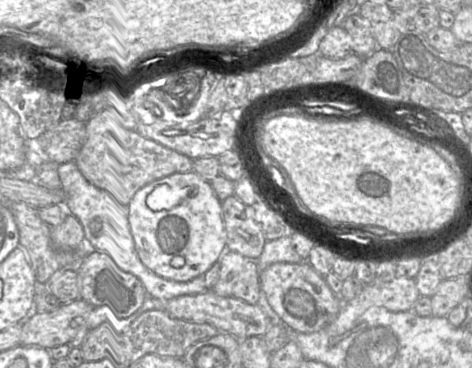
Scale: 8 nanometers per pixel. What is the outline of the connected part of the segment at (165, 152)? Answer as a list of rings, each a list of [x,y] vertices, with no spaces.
[[[108,109],[86,122],[86,141],[75,163],[90,183],[108,192],[124,207],[145,185],[172,174],[193,171],[191,158],[123,127]]]

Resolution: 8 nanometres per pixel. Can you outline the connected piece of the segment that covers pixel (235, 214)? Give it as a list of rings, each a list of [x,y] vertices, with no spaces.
[[[234,194],[221,202],[222,219],[226,232],[226,250],[245,258],[258,258],[266,239],[251,207]]]

